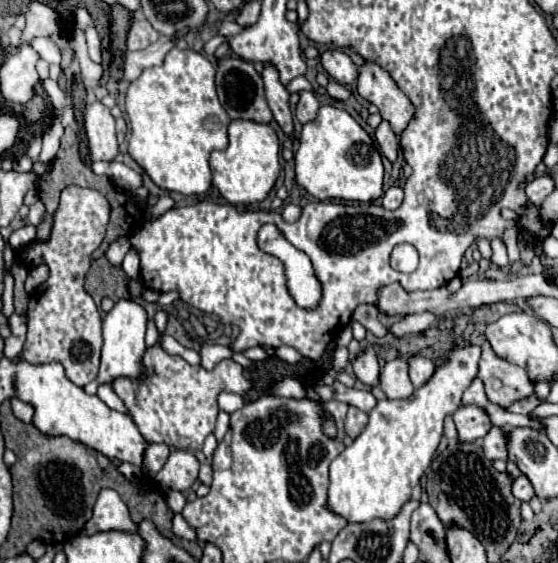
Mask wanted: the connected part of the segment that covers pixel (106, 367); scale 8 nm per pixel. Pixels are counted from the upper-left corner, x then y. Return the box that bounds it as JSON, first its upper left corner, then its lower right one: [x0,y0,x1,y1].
[84,299,146,395]

